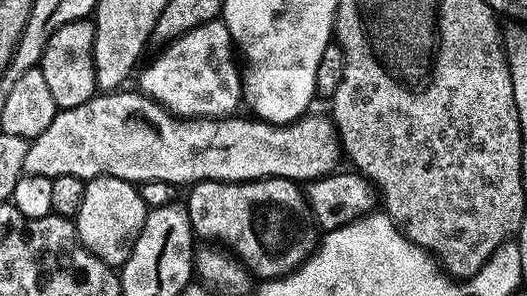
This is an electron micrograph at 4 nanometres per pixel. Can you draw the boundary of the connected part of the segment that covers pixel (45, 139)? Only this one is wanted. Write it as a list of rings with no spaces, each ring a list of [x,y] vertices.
[[[107,92],[97,96],[89,104],[81,104],[81,108],[59,113],[53,124],[49,124],[49,128],[45,128],[45,132],[41,132],[41,136],[31,142],[25,156],[26,173],[54,179],[77,176],[84,180],[116,178],[136,184],[164,182],[180,188],[190,188],[198,186],[200,182],[264,182],[266,178],[284,178],[290,182],[306,184],[340,169],[339,132],[330,117],[304,116],[290,126],[274,126],[251,116],[188,120],[175,117],[142,92],[127,93]]]

